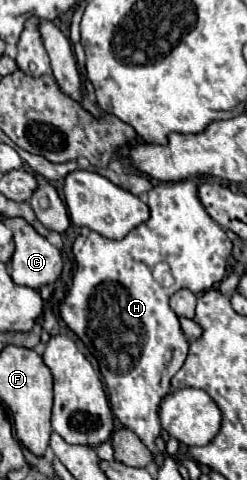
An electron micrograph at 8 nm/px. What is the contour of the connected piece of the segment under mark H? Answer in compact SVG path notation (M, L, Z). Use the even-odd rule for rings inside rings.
M187 179L187 181L177 181L177 183L161 183L161 185L157 185L157 187L153 187L153 189L149 191L149 201L147 201L147 203L149 203L149 213L151 213L149 219L147 219L145 223L137 225L133 231L129 231L129 235L125 235L125 239L105 239L105 237L99 235L97 231L91 231L89 235L79 235L79 237L75 239L75 243L73 243L73 255L75 255L77 269L75 269L75 273L73 273L73 285L71 285L71 289L65 293L65 297L63 297L61 303L59 303L59 317L67 323L67 327L69 327L83 343L87 343L87 347L91 349L91 353L97 357L99 369L101 369L101 375L103 375L103 381L105 381L107 391L109 391L109 401L111 401L111 409L113 409L115 417L117 417L127 429L135 431L135 433L139 435L139 439L141 439L151 451L155 451L155 443L153 443L153 441L155 441L155 437L157 437L159 431L161 431L161 423L159 423L159 403L161 403L161 399L171 391L171 383L169 383L169 381L171 381L171 377L181 369L181 365L185 363L187 349L189 349L189 343L187 343L185 335L181 333L179 319L177 319L175 311L169 307L169 295L173 295L173 293L179 291L179 289L189 289L189 291L193 291L193 293L201 293L201 291L215 289L215 287L221 283L223 275L225 275L227 257L231 255L231 241L229 241L229 237L225 235L225 231L205 213L203 205L199 203L199 199L197 199L197 181ZM161 261L165 261L165 263L169 265L169 269L173 271L175 283L173 283L171 287L161 287L161 285L153 279L153 267L155 267L157 263L161 263Z

